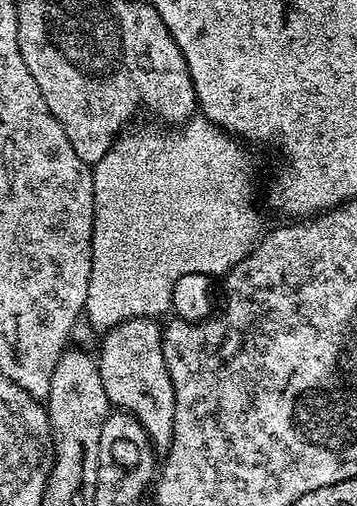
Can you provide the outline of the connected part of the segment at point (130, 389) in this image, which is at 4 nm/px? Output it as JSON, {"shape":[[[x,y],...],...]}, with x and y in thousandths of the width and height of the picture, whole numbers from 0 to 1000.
{"shape":[[[364,628],[286,662],[289,678],[272,690],[272,713],[283,735],[283,759],[294,759],[294,783],[305,783],[314,804],[336,812],[353,812],[387,830],[415,858],[423,879],[437,891],[462,893],[479,881],[485,870],[485,814],[490,812],[490,777],[485,775],[485,751],[473,751],[473,727],[462,727],[462,696],[457,694],[457,644],[431,628]]]}

